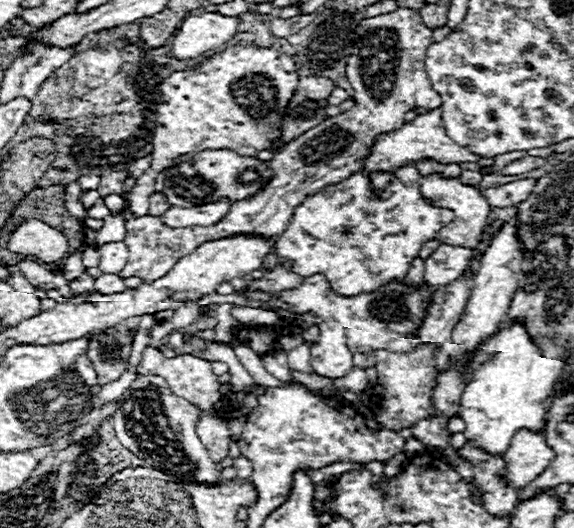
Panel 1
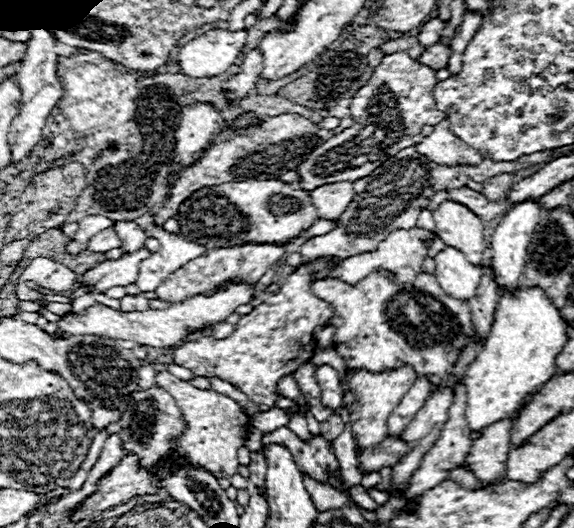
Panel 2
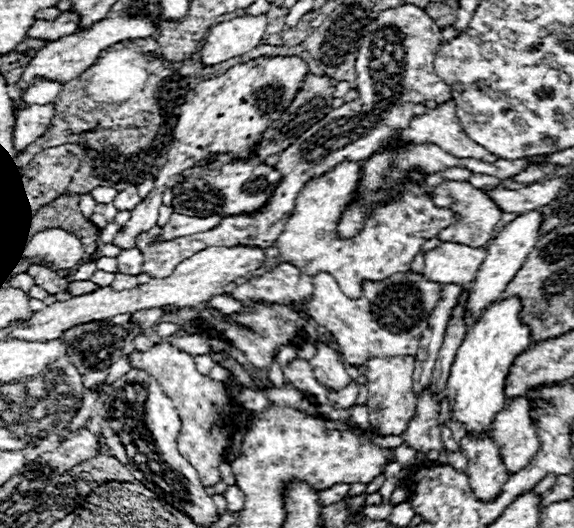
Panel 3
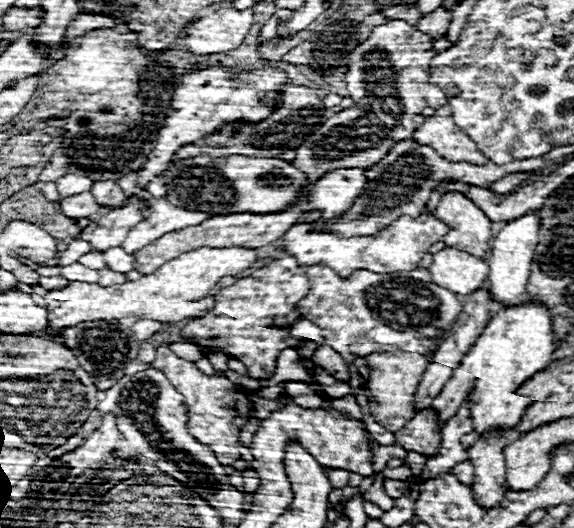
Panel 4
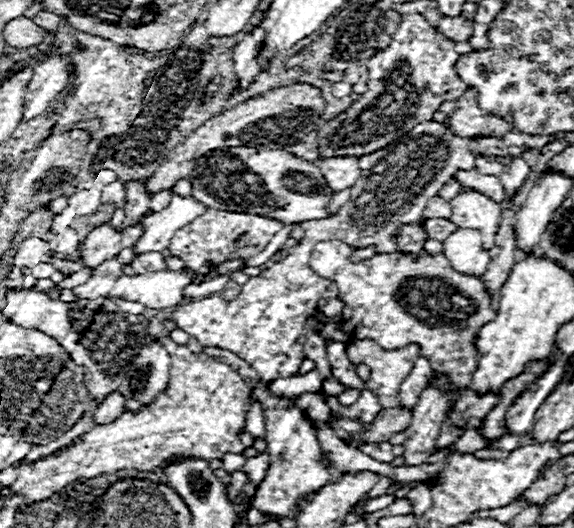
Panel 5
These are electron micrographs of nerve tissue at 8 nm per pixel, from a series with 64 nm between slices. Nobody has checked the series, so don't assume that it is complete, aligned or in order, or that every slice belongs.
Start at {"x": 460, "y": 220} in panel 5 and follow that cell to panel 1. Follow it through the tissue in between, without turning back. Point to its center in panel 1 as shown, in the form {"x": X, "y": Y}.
{"x": 471, "y": 208}

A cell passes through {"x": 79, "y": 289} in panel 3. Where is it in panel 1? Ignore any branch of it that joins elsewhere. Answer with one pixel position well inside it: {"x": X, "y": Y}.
{"x": 85, "y": 283}

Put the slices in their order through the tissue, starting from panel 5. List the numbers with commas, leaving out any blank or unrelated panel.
5, 2, 4, 3, 1

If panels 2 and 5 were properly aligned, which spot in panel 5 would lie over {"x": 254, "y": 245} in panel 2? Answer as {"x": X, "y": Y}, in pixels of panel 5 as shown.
{"x": 262, "y": 212}

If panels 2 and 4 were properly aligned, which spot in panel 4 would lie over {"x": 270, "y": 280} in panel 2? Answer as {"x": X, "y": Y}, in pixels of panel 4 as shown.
{"x": 258, "y": 255}

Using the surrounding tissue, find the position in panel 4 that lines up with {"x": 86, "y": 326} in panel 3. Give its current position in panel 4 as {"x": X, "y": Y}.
{"x": 95, "y": 328}

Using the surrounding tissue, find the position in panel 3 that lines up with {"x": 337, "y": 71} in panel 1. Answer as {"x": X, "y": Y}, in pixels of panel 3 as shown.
{"x": 347, "y": 65}

